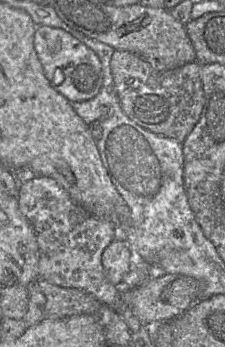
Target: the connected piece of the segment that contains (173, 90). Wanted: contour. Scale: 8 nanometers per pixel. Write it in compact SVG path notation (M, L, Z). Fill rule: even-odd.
M115 50L110 68L121 108L133 122L152 133L185 141L199 121L204 105L199 63L161 72L135 53Z

